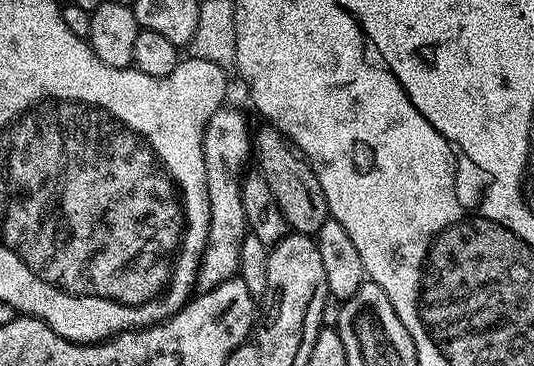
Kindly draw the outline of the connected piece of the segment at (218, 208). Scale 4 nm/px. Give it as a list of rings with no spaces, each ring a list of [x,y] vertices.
[[[220,106],[207,120],[207,129],[203,132],[203,157],[207,166],[207,192],[211,195],[211,223],[209,225],[209,239],[205,245],[201,261],[202,279],[207,279],[208,285],[224,284],[240,271],[243,238],[248,235],[249,225],[243,211],[241,199],[240,176],[244,171],[243,163],[247,160],[247,120],[235,108]]]

